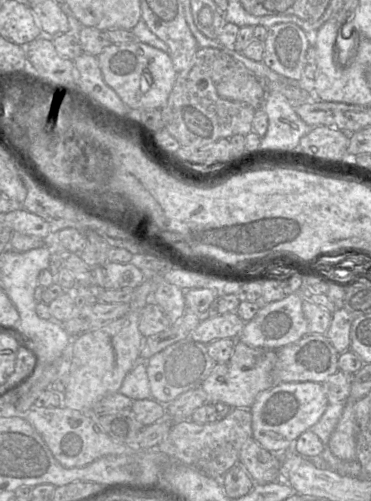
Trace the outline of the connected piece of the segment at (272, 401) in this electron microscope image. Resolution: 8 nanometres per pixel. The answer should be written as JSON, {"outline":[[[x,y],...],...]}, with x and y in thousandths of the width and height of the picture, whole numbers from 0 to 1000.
{"outline":[[[819,760],[739,766],[701,784],[674,814],[682,876],[733,904],[779,900],[795,878],[860,840],[884,808],[865,764]]]}

